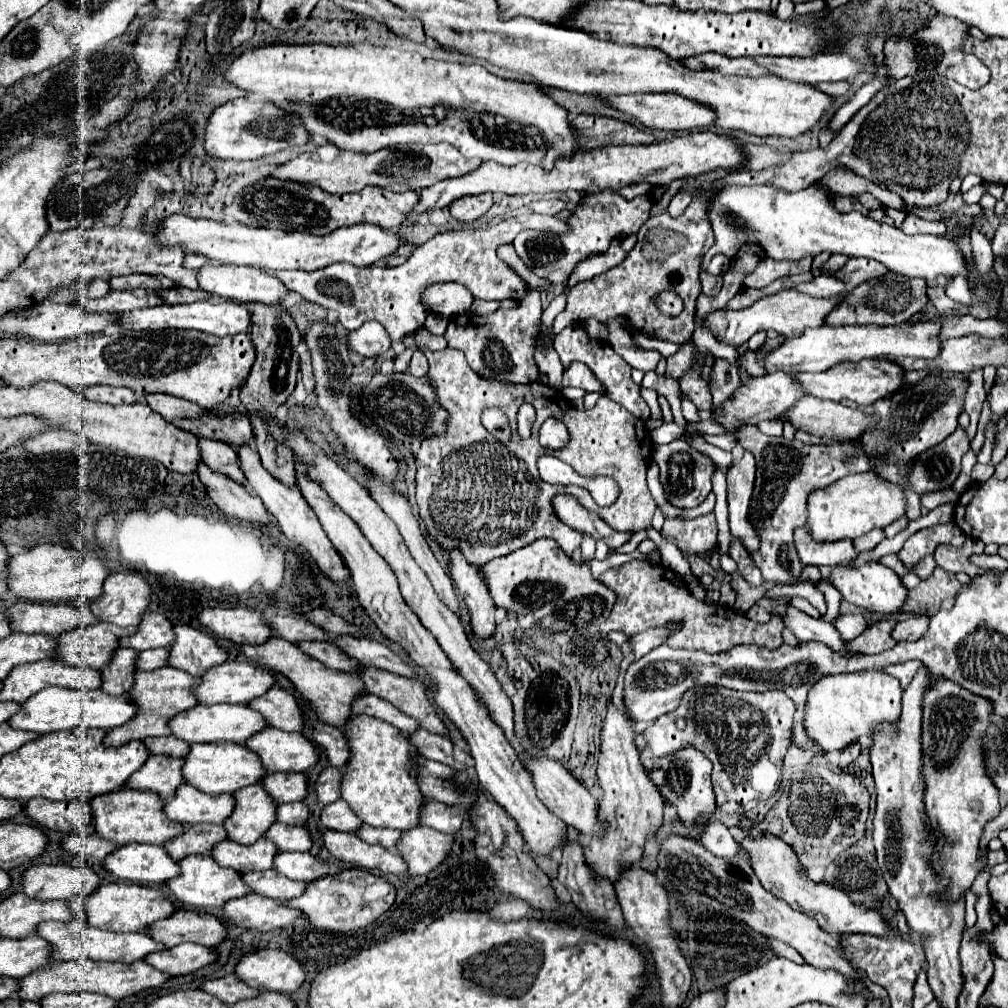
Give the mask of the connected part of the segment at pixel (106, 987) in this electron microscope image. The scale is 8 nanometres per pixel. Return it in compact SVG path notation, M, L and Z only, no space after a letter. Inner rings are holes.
M79 959L79 961L55 961L51 963L45 971L31 973L19 983L23 985L23 993L19 993L19 999L31 999L31 1001L41 1001L43 997L53 993L81 993L81 991L91 991L91 993L101 993L113 999L123 999L129 995L135 995L143 989L149 987L159 987L169 979L169 975L153 969L145 961L135 961L131 965L119 965L119 963L101 963L101 961L91 961L91 959Z

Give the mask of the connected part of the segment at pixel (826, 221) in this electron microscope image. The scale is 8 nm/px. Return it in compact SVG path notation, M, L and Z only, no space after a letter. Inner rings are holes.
M729 185L711 201L711 225L715 233L715 245L704 255L701 268L705 270L715 253L723 253L727 257L733 257L741 245L745 243L755 243L765 249L765 253L777 261L781 259L799 259L799 257L815 257L821 251L831 251L831 253L843 253L847 257L867 257L883 263L889 271L905 275L905 277L921 277L927 281L933 281L935 277L957 277L967 269L967 261L963 251L955 241L947 241L945 237L937 235L905 235L901 229L877 223L871 217L851 211L851 213L837 213L833 203L829 201L827 193L821 187L807 187L799 193L783 193L777 191L771 185L755 185L755 187L743 187L743 185Z

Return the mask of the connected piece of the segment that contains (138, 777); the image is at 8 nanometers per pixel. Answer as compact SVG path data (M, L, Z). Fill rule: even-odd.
M151 755L147 759L147 765L127 781L127 787L131 789L149 789L159 793L165 801L175 797L175 791L179 785L185 783L183 779L183 759L173 759L165 755Z

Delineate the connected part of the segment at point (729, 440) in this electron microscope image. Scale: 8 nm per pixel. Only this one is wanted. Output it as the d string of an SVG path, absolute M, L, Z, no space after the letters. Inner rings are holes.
M724 433L721 435L703 435L704 439L717 447L720 447L726 451L732 451L732 449L738 443L738 438L734 433Z

